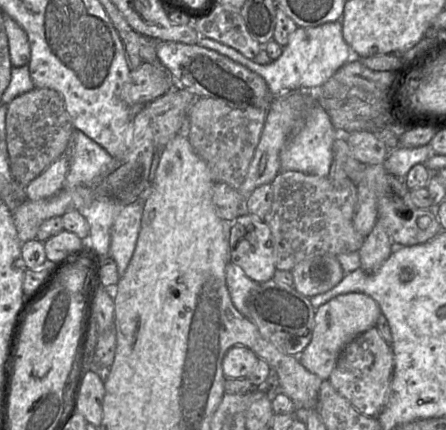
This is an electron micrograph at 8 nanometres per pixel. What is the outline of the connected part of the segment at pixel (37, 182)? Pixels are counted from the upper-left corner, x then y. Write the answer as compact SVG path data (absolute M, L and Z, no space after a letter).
M62 154L25 187L25 198L40 200L51 197L65 186L69 168L67 154Z

